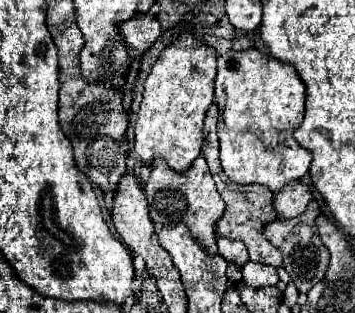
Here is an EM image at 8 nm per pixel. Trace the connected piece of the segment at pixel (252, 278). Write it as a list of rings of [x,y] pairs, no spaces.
[[[248,262],[242,270],[242,278],[246,286],[252,288],[264,288],[264,286],[276,286],[280,282],[276,268],[274,266],[266,266],[266,264],[256,264],[256,262]]]

